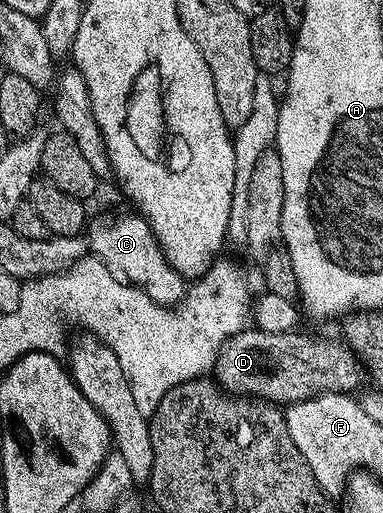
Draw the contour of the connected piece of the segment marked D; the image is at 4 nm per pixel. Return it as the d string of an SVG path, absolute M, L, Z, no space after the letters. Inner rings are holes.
M244 329L237 332L217 353L213 368L215 382L229 395L265 399L276 405L290 405L324 392L355 393L363 379L365 383L363 362L346 342L299 334L298 330L265 333Z

